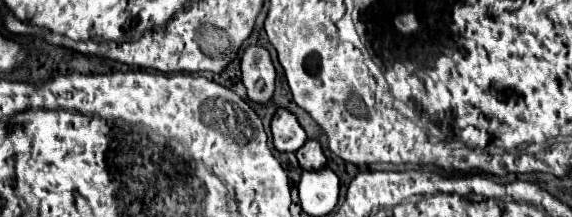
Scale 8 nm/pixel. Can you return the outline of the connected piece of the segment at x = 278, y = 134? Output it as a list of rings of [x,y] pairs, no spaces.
[[[277,108],[271,120],[273,144],[279,152],[297,152],[297,148],[307,140],[305,130],[297,118],[287,108]]]

